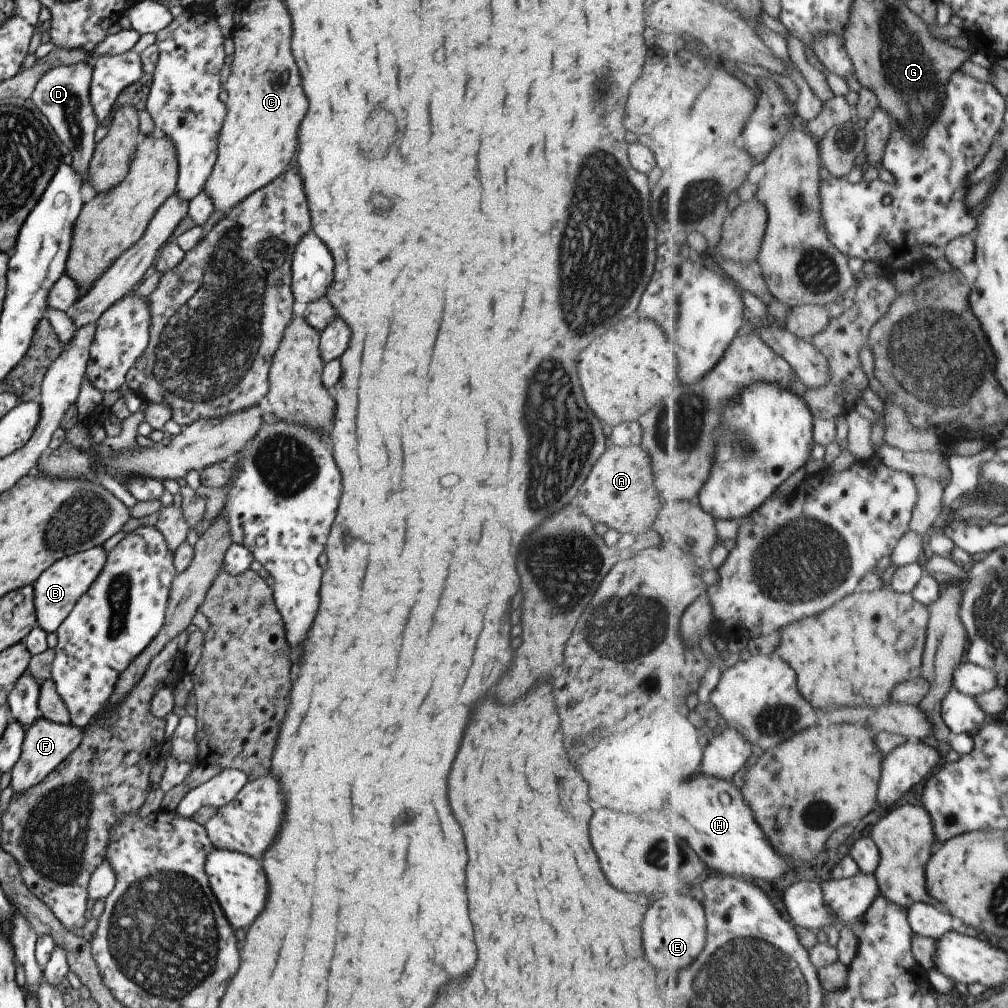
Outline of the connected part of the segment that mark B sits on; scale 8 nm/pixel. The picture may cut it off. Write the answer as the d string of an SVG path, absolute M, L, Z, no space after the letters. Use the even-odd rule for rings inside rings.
M94 546L83 552L76 552L64 556L55 564L52 564L34 582L34 607L36 608L37 625L46 633L54 633L64 623L64 620L72 613L76 602L88 590L94 580L100 576L100 572L106 566L108 552L104 546Z

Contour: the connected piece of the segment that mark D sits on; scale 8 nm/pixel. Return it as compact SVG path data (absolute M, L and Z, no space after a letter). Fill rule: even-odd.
M80 60L72 65L56 66L48 70L38 80L30 96L37 109L46 116L56 135L70 150L72 168L84 181L88 180L88 168L90 168L88 164L95 150L94 135L99 126L90 104L90 82L92 82L91 61Z

